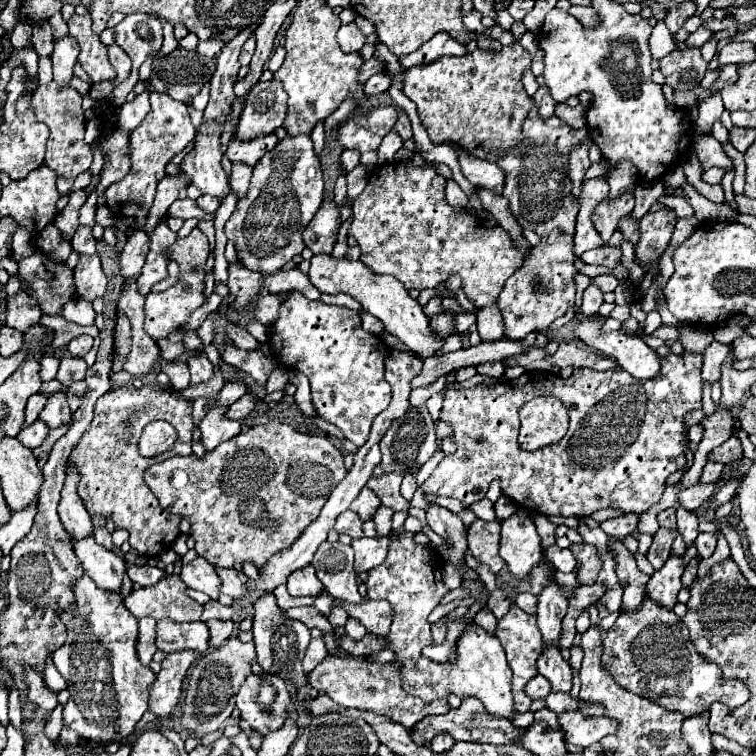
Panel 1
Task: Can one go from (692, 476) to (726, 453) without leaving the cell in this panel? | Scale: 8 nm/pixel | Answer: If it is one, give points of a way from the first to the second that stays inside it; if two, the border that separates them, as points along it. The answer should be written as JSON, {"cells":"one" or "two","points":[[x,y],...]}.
{"cells":"two","points":[[708,460],[711,451],[719,447],[719,445],[722,445],[732,435]]}

